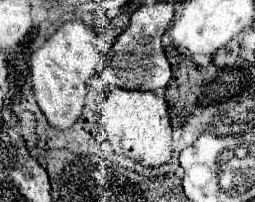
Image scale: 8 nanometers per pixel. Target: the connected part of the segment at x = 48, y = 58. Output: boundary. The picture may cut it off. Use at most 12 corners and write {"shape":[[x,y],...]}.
{"shape":[[80,20],[30,58],[34,98],[54,128],[114,90],[108,56]]}

